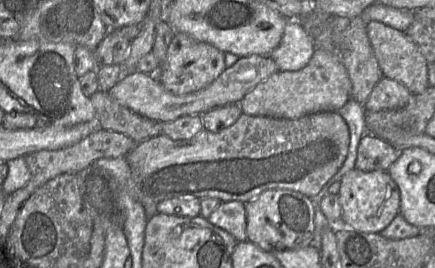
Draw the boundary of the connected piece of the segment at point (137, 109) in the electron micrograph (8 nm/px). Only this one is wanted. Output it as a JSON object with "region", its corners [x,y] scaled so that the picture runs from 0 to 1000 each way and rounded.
{"region":[[[577,205],[549,224],[476,328],[430,354],[400,354],[384,340],[354,284],[310,265],[280,280],[280,295],[246,347],[264,381],[303,418],[359,455],[398,455],[425,433],[467,425],[520,392],[549,388],[593,313],[639,265],[632,231],[616,209]]]}

